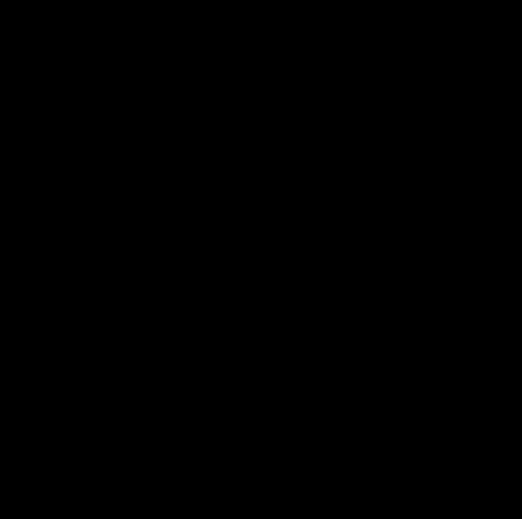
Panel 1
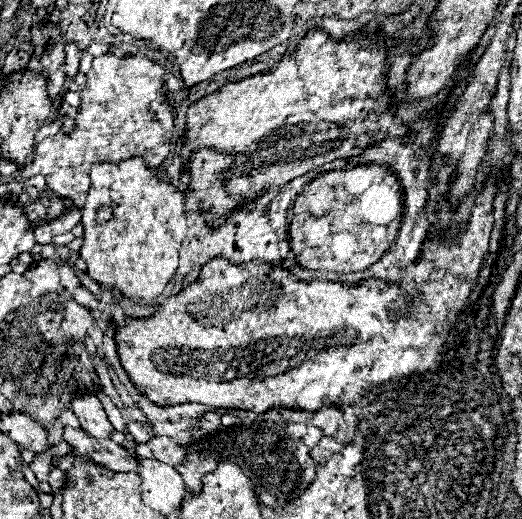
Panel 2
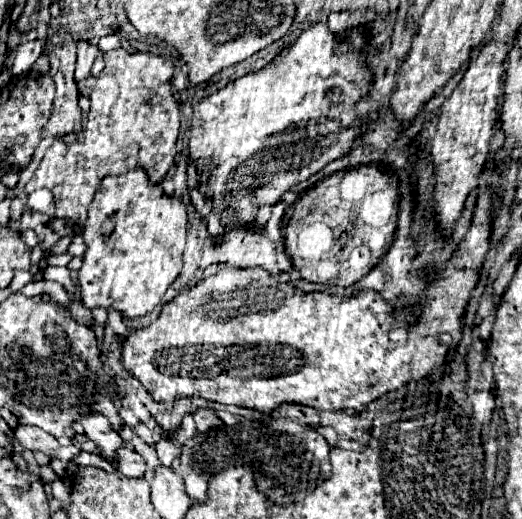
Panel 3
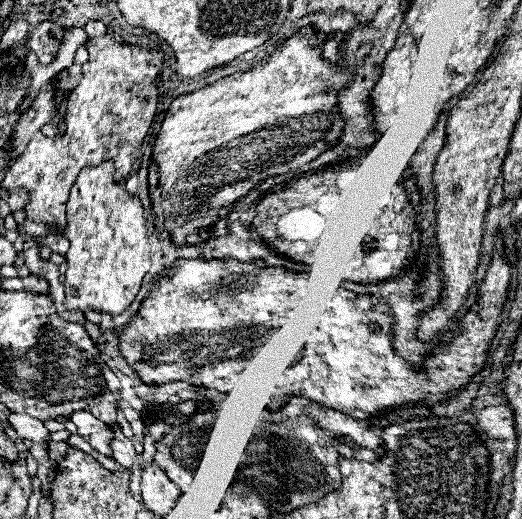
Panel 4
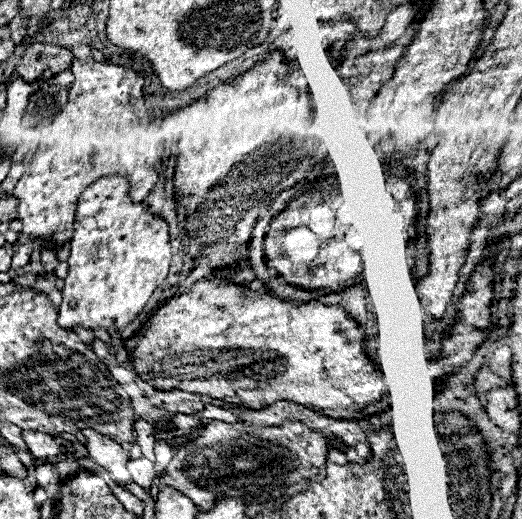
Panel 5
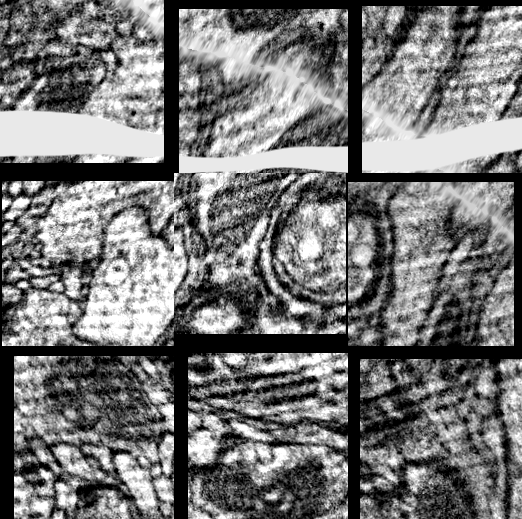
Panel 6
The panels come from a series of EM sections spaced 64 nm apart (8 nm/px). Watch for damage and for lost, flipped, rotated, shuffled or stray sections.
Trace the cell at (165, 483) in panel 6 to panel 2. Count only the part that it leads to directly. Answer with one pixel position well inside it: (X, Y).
(118, 458)

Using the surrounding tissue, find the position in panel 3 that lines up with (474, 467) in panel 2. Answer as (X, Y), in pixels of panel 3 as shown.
(474, 477)

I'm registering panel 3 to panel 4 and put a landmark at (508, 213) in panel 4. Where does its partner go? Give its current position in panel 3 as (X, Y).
(493, 191)

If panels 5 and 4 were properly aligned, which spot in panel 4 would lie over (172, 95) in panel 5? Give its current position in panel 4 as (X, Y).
(186, 83)

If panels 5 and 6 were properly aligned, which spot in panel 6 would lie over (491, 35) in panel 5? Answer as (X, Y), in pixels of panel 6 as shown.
(476, 39)

